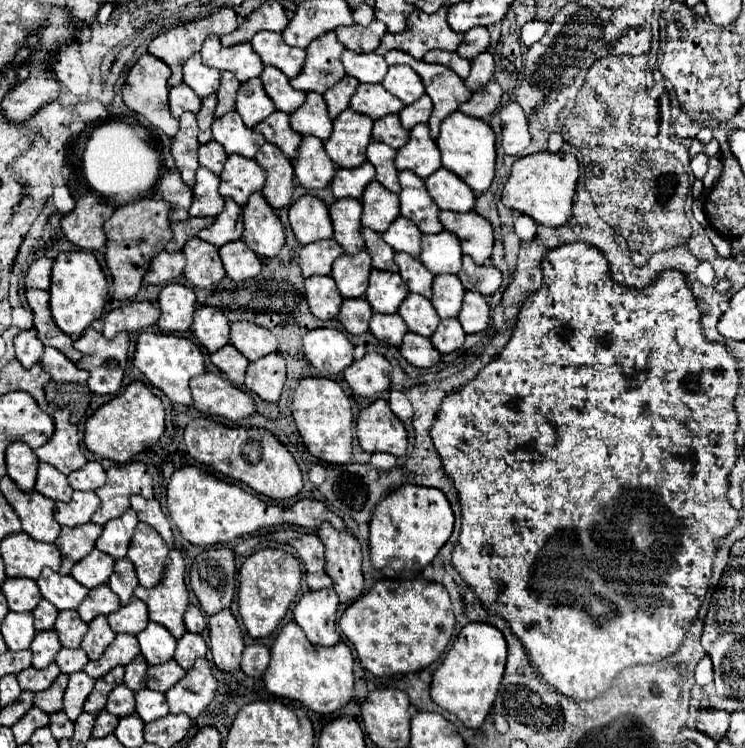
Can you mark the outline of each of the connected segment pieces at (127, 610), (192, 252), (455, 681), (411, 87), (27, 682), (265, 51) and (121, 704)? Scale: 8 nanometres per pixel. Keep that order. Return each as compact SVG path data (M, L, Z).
M133 598L129 606L119 608L117 612L109 614L107 618L109 618L111 630L117 634L135 634L137 636L149 624L147 606L139 598Z
M193 238L193 240L189 240L189 244L185 244L183 254L187 258L185 278L193 286L207 288L225 276L225 268L223 268L217 246L209 244L201 238Z
M471 622L459 632L445 660L435 670L431 682L431 698L437 706L455 714L467 728L479 728L493 708L499 684L503 680L505 664L507 642L503 634L491 624Z
M391 66L385 76L385 90L401 98L405 104L413 104L425 94L421 78L409 66Z
M53 662L51 666L43 668L43 670L37 670L37 668L27 668L27 670L23 670L23 672L17 674L17 680L19 680L19 686L21 686L23 690L41 692L41 690L49 688L59 674L61 674L61 670L59 670L57 664Z
M257 32L257 36L253 36L251 40L253 50L259 52L261 60L269 66L275 66L279 70L285 72L285 76L295 78L305 62L307 52L301 48L293 48L289 44L285 44L283 36L277 32Z
M119 684L117 688L113 688L113 692L109 694L109 700L107 700L107 712L123 718L123 716L129 716L135 712L135 694L125 688L123 684Z

